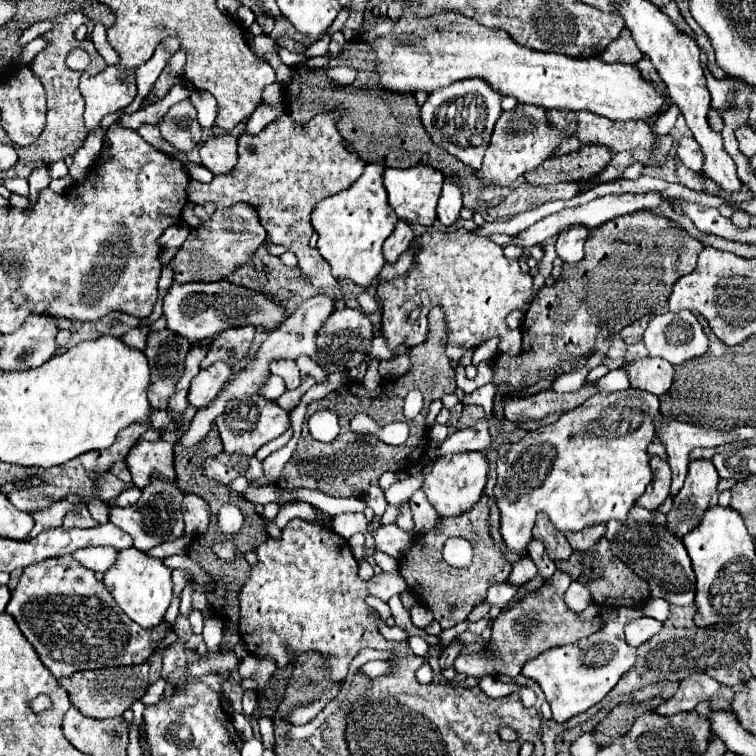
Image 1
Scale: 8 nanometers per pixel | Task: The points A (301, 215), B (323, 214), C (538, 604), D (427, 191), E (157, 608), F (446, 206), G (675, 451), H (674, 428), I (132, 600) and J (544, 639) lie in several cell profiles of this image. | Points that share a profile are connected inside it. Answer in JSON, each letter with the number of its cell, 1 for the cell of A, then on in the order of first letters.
{"A":1,"B":2,"C":3,"D":4,"E":5,"F":6,"G":7,"H":7,"I":5,"J":3}

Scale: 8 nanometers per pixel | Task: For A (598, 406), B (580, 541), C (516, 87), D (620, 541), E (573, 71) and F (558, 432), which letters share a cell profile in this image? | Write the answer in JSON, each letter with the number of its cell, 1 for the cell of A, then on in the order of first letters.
{"A":1,"B":2,"C":3,"D":4,"E":3,"F":1}

